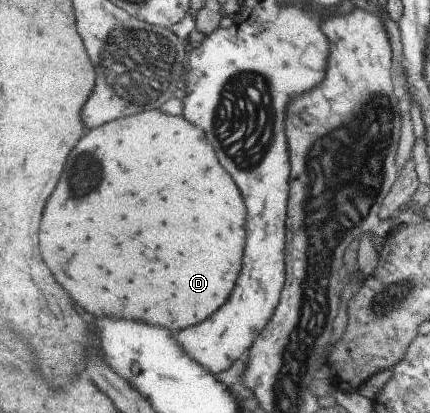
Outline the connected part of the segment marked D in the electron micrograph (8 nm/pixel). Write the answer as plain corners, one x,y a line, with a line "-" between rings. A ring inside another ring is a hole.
161,108
145,110
88,132
82,138
82,142
78,142
78,146
70,152
66,174
62,174
62,182
58,184
58,190
50,198
44,220
42,220
42,254
46,254
46,264
50,266
50,270
54,270
54,276
64,286
64,290
88,312
94,312
98,316
138,318
146,322
158,322
160,326
168,326
170,330
182,330
182,328
202,322
228,300
242,268
242,252
244,252
244,242
246,242
244,226
246,226
246,204
244,204
242,192
232,180
232,176
218,162
214,146
208,142
204,130
190,124
184,115
171,115
162,112

